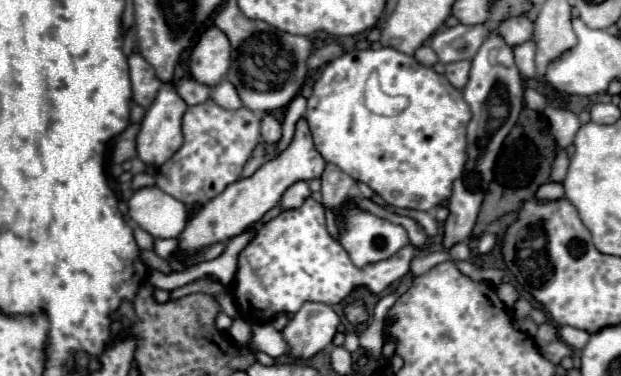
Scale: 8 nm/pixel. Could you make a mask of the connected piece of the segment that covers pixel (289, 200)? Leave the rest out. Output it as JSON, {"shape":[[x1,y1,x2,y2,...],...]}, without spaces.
{"shape":[[296,182,292,184,284,194,282,194,282,200,280,200,280,206,284,210,294,210,298,208,300,204,304,204,304,200,310,196,310,188,308,188,308,182]]}

